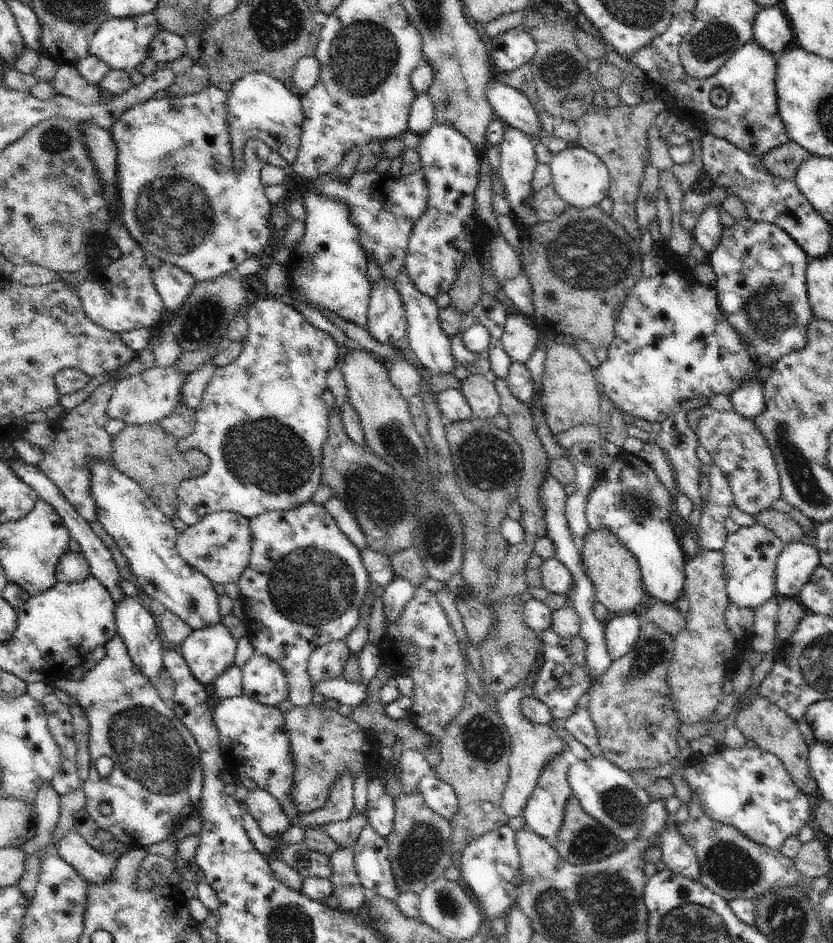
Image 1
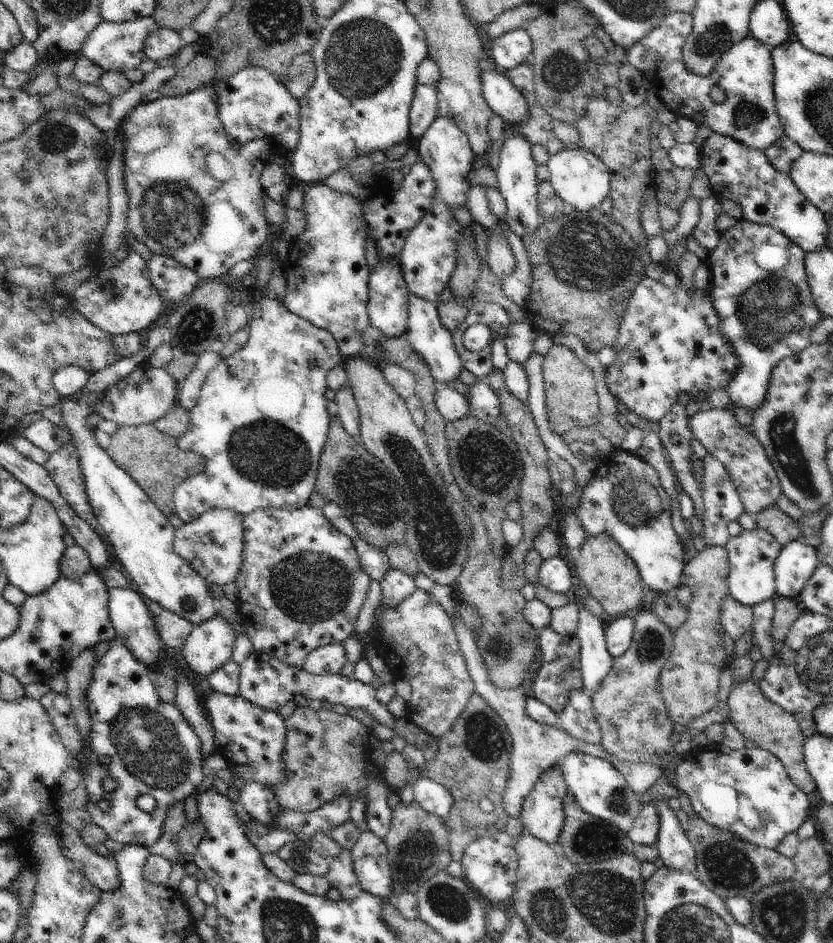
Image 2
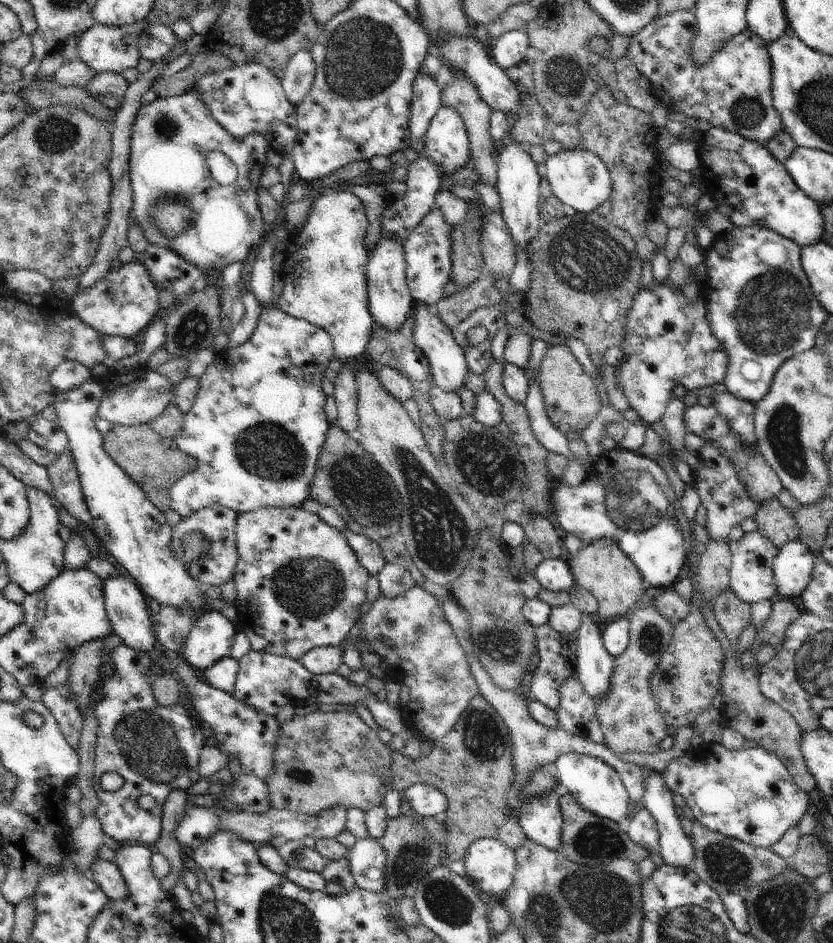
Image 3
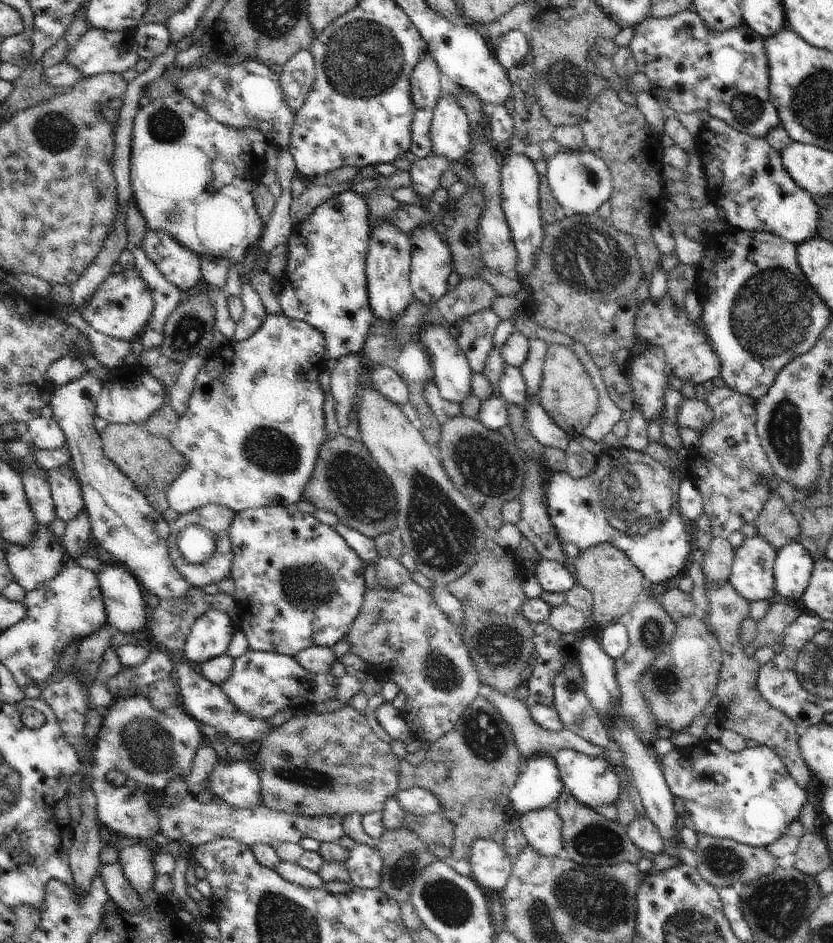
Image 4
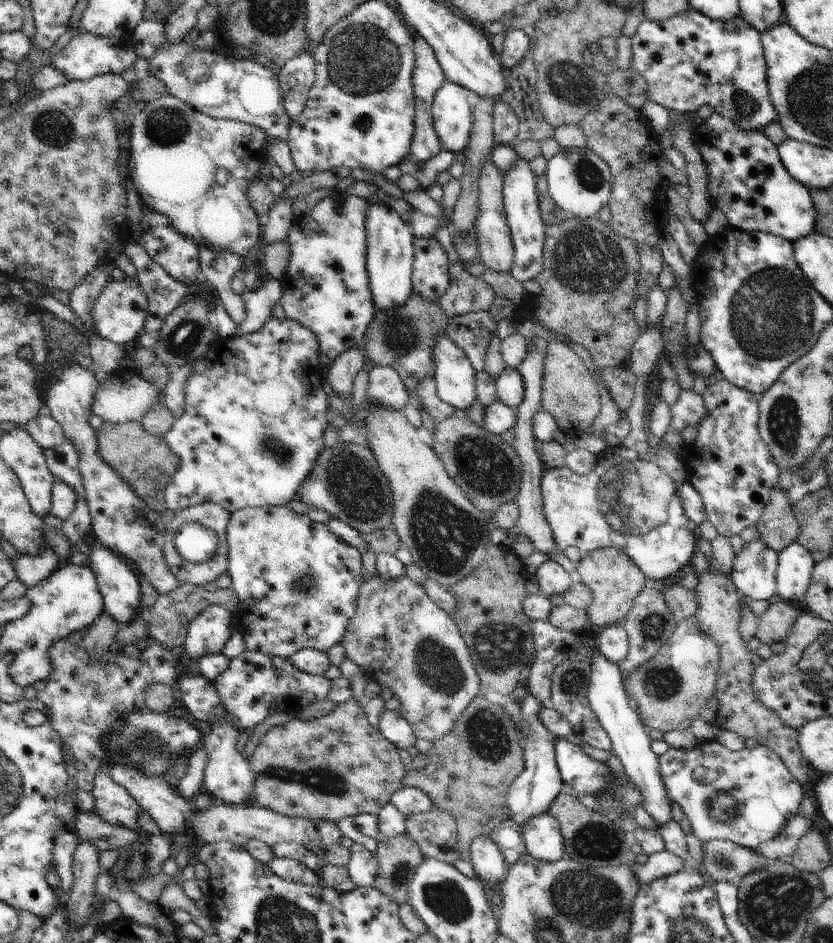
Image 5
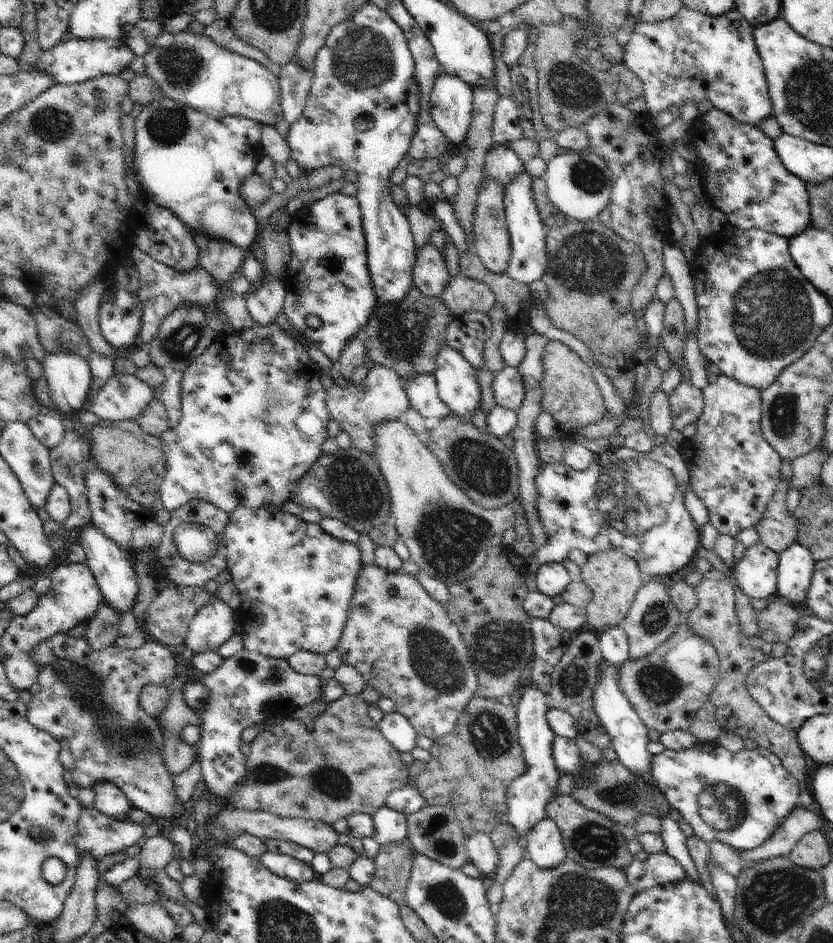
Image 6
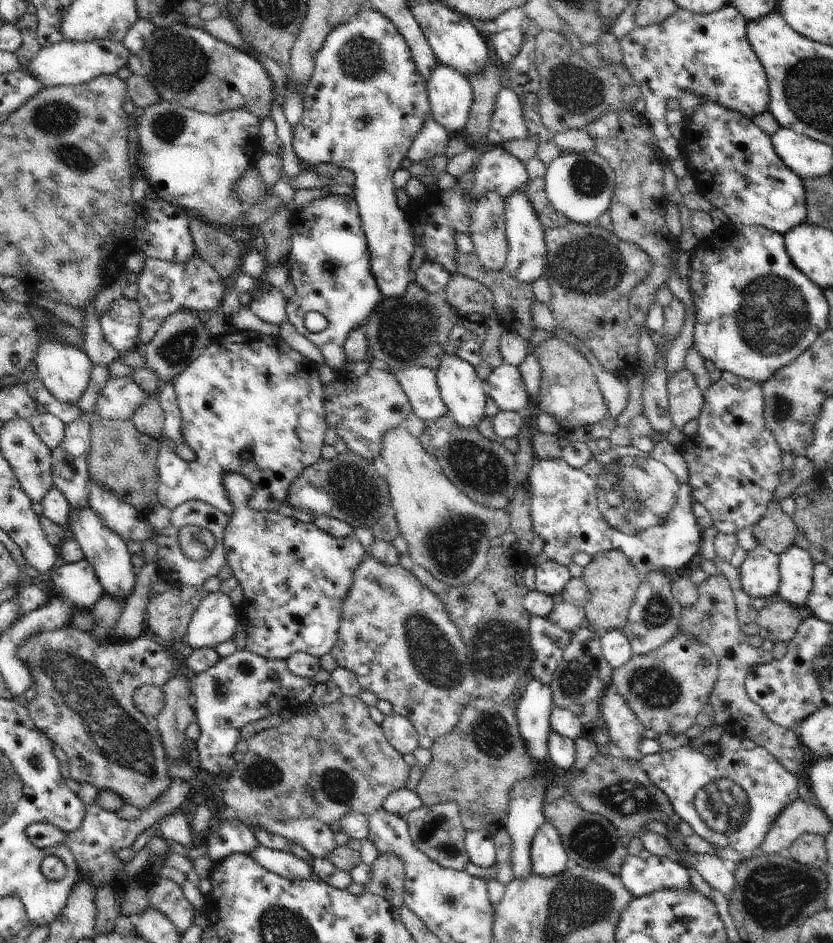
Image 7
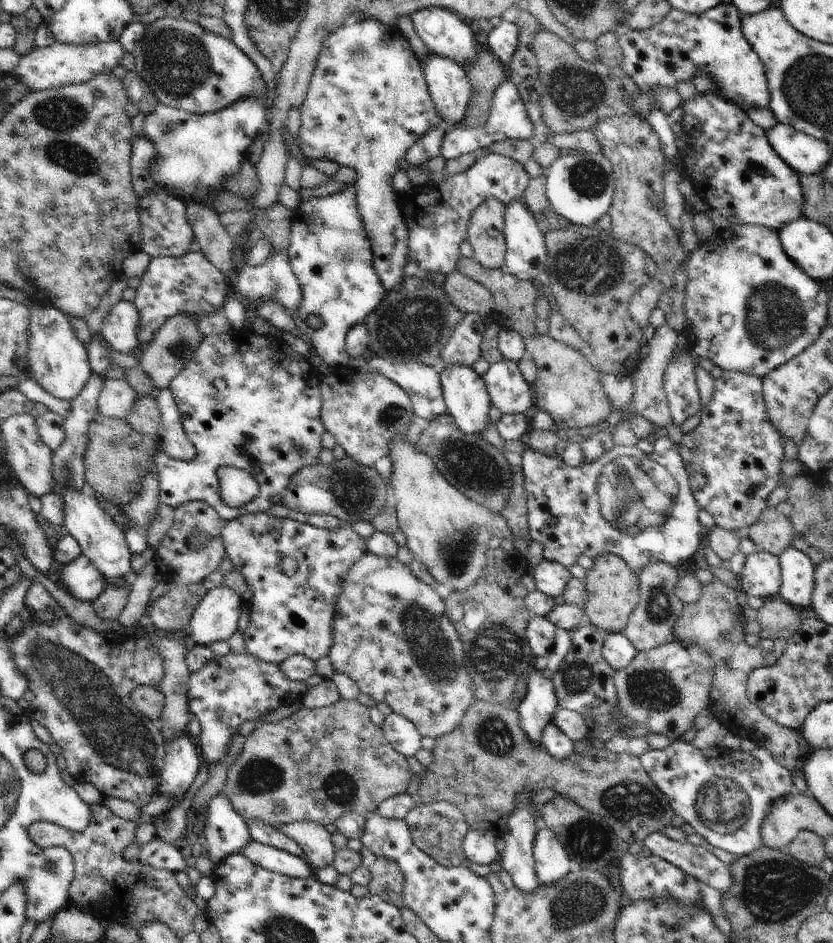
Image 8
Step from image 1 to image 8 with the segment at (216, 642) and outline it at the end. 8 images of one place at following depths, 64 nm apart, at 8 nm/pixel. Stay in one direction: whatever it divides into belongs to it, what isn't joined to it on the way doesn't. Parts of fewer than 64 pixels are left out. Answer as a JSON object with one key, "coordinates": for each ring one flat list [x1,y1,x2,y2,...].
{"coordinates":[[227,583,207,590,187,625,186,635,196,645,209,646,214,641,228,642,238,631,242,604,245,601,241,595]]}

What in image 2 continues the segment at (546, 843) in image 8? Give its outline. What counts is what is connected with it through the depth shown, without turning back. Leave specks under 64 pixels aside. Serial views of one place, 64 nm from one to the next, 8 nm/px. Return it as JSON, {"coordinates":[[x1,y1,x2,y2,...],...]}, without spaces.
{"coordinates":[[564,759,542,772,520,813,524,832,553,846,557,846,563,827,564,798,569,793,560,770,562,764]]}

